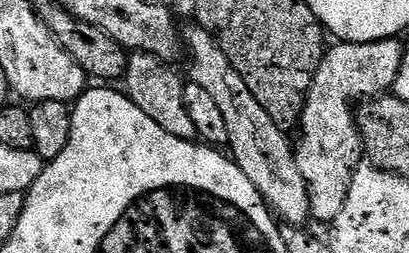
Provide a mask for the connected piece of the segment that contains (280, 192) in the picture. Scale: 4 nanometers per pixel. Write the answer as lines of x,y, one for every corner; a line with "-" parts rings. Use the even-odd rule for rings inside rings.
184,26
181,39
185,51
191,54
190,82
201,85
217,101
221,113
225,117
225,125
229,128
229,155
235,164
253,181
253,185
261,193
263,202
284,224
303,225
311,219
309,205
309,189
305,185
305,177
301,177
301,169
297,169
293,143
281,128
269,117
265,109
261,109
261,101
249,93
249,85
233,69
229,57
217,45
217,41
201,26

